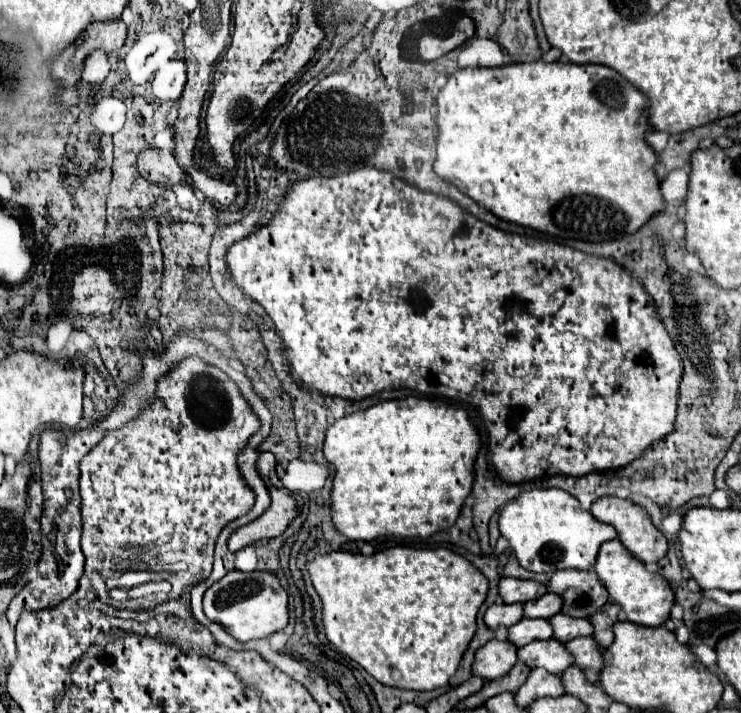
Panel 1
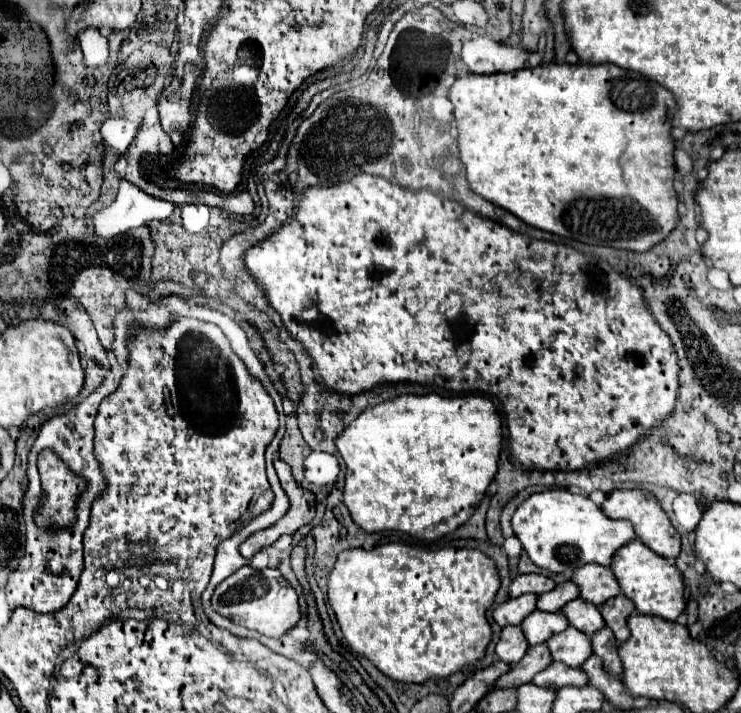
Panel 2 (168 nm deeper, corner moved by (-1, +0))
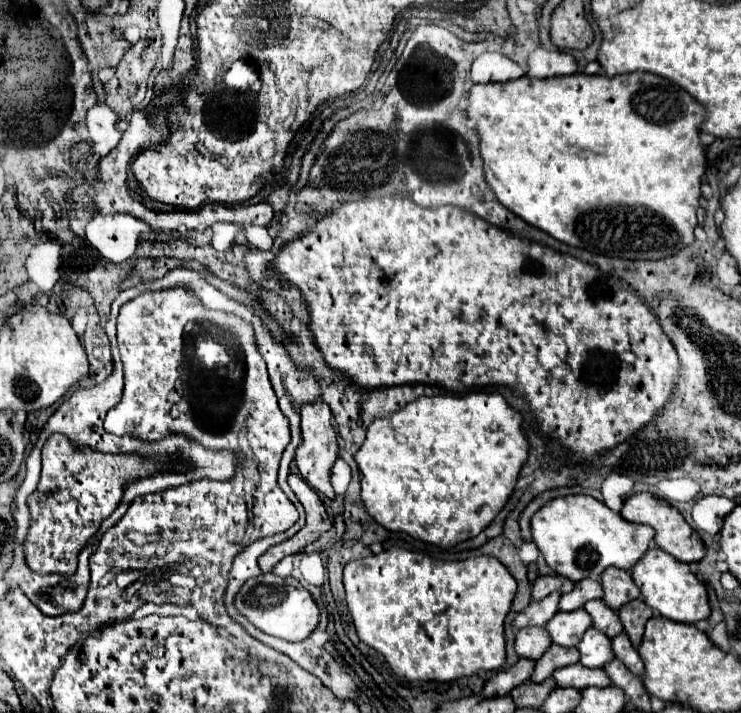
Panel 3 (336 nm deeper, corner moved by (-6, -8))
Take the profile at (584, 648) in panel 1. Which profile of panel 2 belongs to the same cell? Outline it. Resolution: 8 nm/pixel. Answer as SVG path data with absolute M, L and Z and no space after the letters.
M605 626L605 628L601 628L599 632L593 634L591 642L593 642L593 652L595 652L599 658L603 658L605 670L611 672L611 674L615 674L615 676L621 676L621 672L623 672L623 670L621 670L621 658L617 656L619 644L617 644L613 632Z

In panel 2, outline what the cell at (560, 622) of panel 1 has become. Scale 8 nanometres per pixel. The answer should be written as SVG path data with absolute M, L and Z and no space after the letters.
M581 598L571 600L565 608L563 614L567 616L569 624L575 626L577 630L585 632L587 636L593 636L597 630L601 630L605 626L605 620L601 616L601 610Z

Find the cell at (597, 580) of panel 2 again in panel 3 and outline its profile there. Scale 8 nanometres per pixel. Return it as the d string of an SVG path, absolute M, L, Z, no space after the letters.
M608 568L600 576L600 584L602 584L602 590L604 590L602 602L612 610L618 610L620 606L624 606L630 600L640 596L638 586L634 586L634 580L630 576L630 570Z

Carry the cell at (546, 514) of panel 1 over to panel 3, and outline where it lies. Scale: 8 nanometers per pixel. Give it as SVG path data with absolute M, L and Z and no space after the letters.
M582 494L562 496L562 498L550 500L546 506L542 506L532 516L530 528L532 528L532 540L536 542L540 554L544 556L550 570L560 574L560 576L570 578L572 582L578 582L578 580L584 580L584 578L590 578L590 576L598 578L608 566L630 570L636 564L636 560L648 550L648 546L654 538L654 530L650 526L626 522L618 512L612 512L606 504L598 502L592 496L582 496Z

